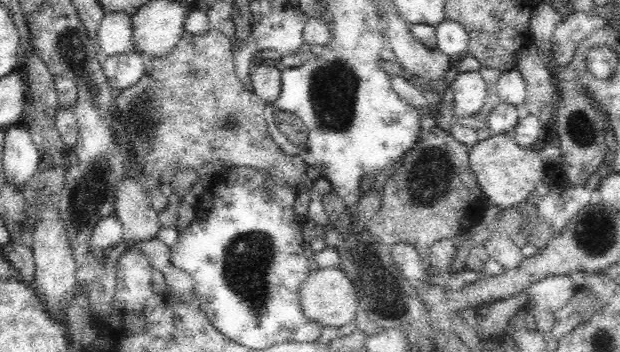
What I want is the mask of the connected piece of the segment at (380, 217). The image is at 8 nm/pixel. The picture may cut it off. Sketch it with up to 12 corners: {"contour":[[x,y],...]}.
{"contour":[[437,126],[382,188],[365,231],[385,246],[483,221],[467,146]]}

